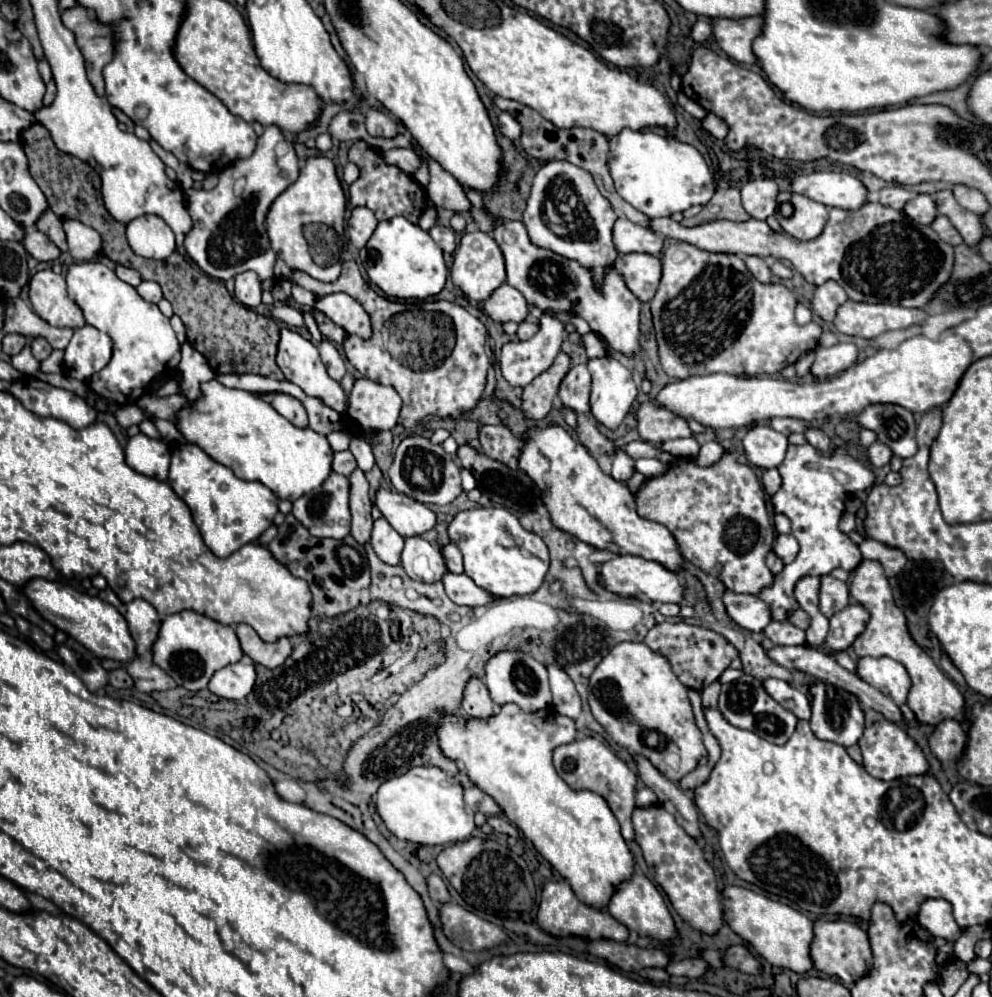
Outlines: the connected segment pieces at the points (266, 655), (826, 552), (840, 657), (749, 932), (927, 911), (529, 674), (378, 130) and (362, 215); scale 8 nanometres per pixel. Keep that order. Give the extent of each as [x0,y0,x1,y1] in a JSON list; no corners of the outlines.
[[234,624,292,670],[758,444,876,620],[832,650,856,672],[722,886,814,974],[918,900,962,968],[484,650,552,712],[366,106,398,138],[348,208,378,248]]

